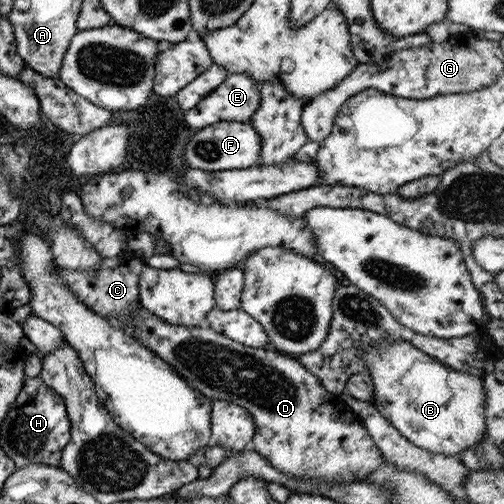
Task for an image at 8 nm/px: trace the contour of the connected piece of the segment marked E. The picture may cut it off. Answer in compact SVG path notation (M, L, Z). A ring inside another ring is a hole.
M228 73L225 80L217 88L213 88L194 109L189 109L185 116L185 124L195 130L205 128L219 121L247 123L253 112L259 108L260 96L258 86L249 73Z

